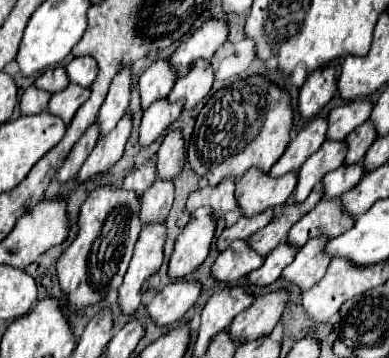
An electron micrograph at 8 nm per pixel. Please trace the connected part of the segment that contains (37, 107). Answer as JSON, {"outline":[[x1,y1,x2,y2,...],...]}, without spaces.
{"outline":[[31,85,29,89,25,89,25,93,21,97,21,113,23,115,37,115,37,113,45,111,49,99,51,99,49,91,43,91,43,89,37,89]]}

